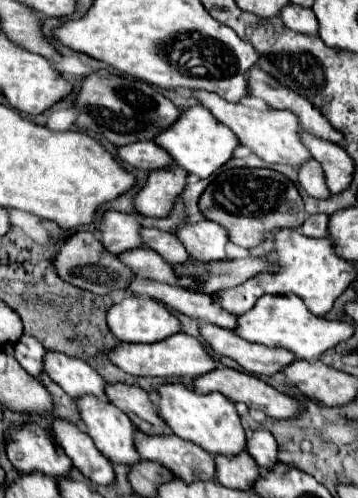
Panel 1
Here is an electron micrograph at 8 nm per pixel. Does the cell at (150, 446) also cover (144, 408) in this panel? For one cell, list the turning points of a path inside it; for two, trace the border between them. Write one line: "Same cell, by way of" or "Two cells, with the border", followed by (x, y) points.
Two cells, with the border (138, 431), (142, 431), (143, 433), (152, 436), (167, 436), (168, 434), (172, 434)

